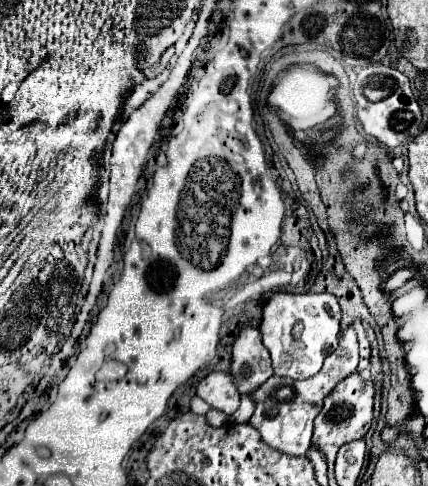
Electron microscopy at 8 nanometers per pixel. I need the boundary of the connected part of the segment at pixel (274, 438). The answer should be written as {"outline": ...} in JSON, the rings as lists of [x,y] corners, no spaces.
{"outline":[[[349,327],[339,337],[339,347],[327,355],[321,371],[305,381],[293,381],[283,377],[271,377],[267,379],[255,393],[257,409],[249,423],[261,433],[261,439],[275,447],[277,451],[285,451],[287,455],[299,455],[307,457],[311,449],[311,433],[313,433],[313,419],[323,409],[323,399],[337,387],[339,381],[343,381],[347,375],[355,373],[359,365],[359,345],[355,329]]]}

